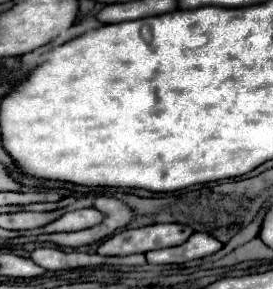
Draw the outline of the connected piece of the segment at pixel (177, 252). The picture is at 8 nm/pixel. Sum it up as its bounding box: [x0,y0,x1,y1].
[146,233,222,265]

